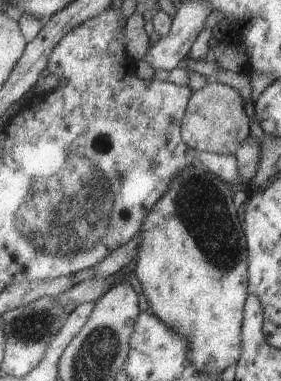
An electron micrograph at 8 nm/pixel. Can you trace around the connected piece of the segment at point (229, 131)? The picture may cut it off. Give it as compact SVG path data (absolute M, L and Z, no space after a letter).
M217 79L191 93L180 124L180 138L199 153L234 155L241 142L249 136L248 117L243 111L243 99L237 89Z

